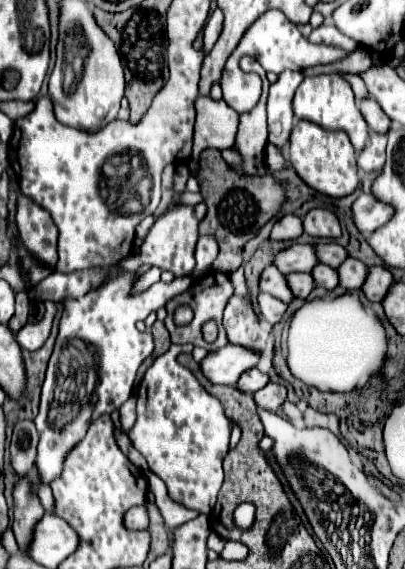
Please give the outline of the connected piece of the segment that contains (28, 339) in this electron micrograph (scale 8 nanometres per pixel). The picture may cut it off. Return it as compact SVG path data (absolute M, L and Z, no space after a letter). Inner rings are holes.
M46 301L44 305L46 305L46 315L44 315L44 319L38 321L38 323L28 323L28 325L24 325L24 327L20 329L20 333L16 335L20 347L26 349L26 351L30 351L30 353L32 353L32 351L38 351L38 349L44 345L44 341L48 339L48 335L50 335L50 327L52 327L52 319L54 319L56 307L54 307L52 301Z

